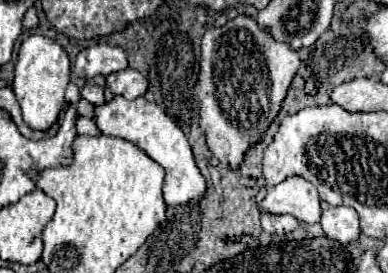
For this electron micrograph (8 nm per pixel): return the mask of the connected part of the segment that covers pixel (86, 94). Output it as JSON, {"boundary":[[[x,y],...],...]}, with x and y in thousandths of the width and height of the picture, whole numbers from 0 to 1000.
{"boundary":[[[222,308],[222,315],[211,322],[211,359],[222,359],[227,374],[237,374],[242,388],[258,388],[258,381],[268,374],[268,322]]]}

